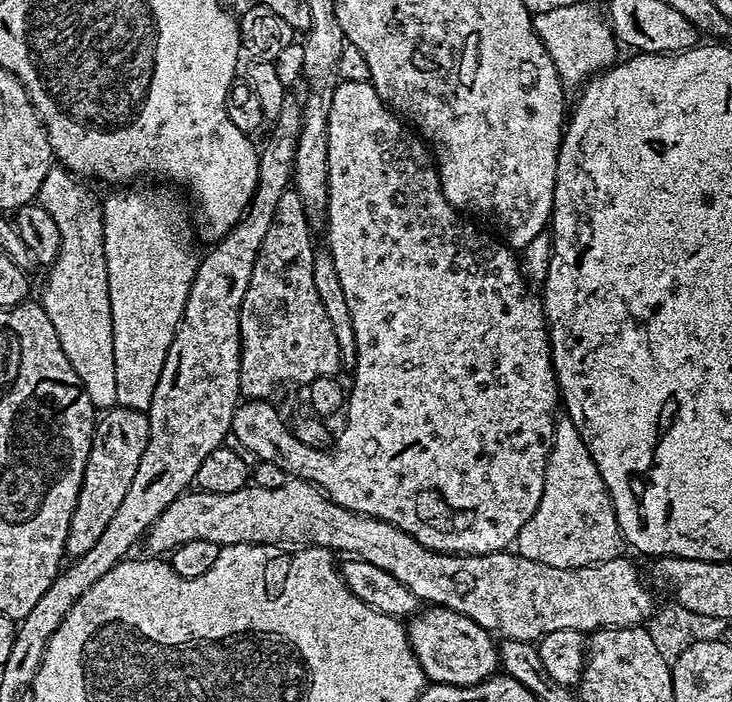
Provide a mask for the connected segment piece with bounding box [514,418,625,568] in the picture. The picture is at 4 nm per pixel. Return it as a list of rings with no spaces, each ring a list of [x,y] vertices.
[[[557,419],[542,498],[538,510],[530,514],[530,522],[517,534],[515,551],[530,558],[530,562],[542,562],[546,566],[590,568],[617,559],[621,555],[620,548],[624,547],[624,535],[620,532],[606,482],[602,482],[602,474],[598,474],[598,466],[594,466],[594,458],[590,458],[582,434],[578,434],[572,420]]]

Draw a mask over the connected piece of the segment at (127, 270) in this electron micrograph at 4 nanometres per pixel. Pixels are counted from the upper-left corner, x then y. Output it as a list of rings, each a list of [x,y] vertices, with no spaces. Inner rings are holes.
[[[140,188],[137,192],[120,190],[117,196],[104,196],[104,249],[106,250],[106,274],[108,275],[108,289],[110,290],[110,314],[112,315],[112,329],[114,330],[114,375],[118,378],[118,394],[116,402],[119,407],[147,412],[150,402],[154,402],[154,386],[158,386],[158,377],[162,374],[162,362],[166,362],[166,350],[170,350],[170,342],[174,342],[176,327],[180,324],[182,310],[186,306],[186,298],[190,294],[190,286],[194,282],[197,253],[192,253],[192,236],[188,233],[188,216],[180,205],[176,196],[168,192],[155,192],[152,188]]]

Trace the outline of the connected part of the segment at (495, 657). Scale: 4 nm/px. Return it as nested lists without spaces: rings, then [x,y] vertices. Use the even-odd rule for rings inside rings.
[[[428,606],[411,617],[406,627],[410,646],[431,683],[474,686],[497,675],[500,662],[497,641],[493,633],[478,626],[469,616],[449,608]]]

